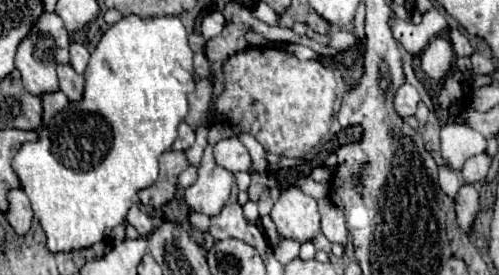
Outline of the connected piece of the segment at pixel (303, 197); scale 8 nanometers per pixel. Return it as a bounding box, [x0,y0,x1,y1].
[271,187,319,243]

